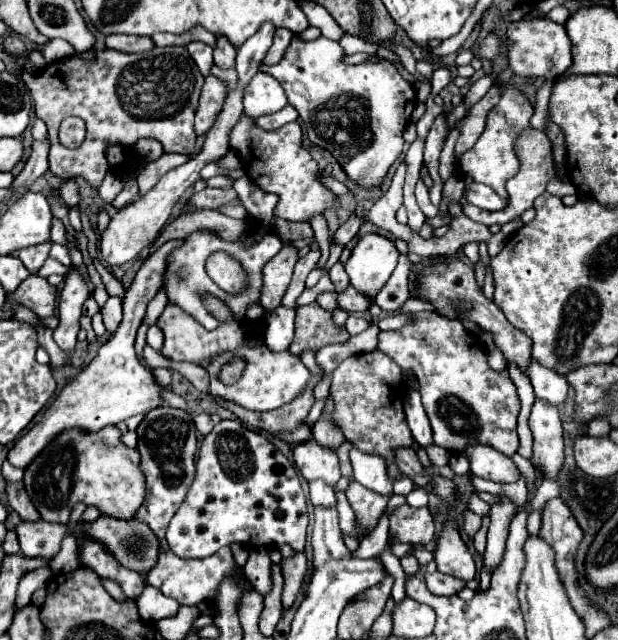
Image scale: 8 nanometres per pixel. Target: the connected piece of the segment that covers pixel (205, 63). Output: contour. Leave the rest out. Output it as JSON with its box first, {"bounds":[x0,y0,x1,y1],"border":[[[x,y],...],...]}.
{"bounds":[187,42,213,76],"border":[[[189,42],[187,50],[191,54],[191,58],[197,62],[199,70],[203,76],[209,76],[211,72],[211,64],[213,64],[213,48],[203,44],[203,42]]]}

